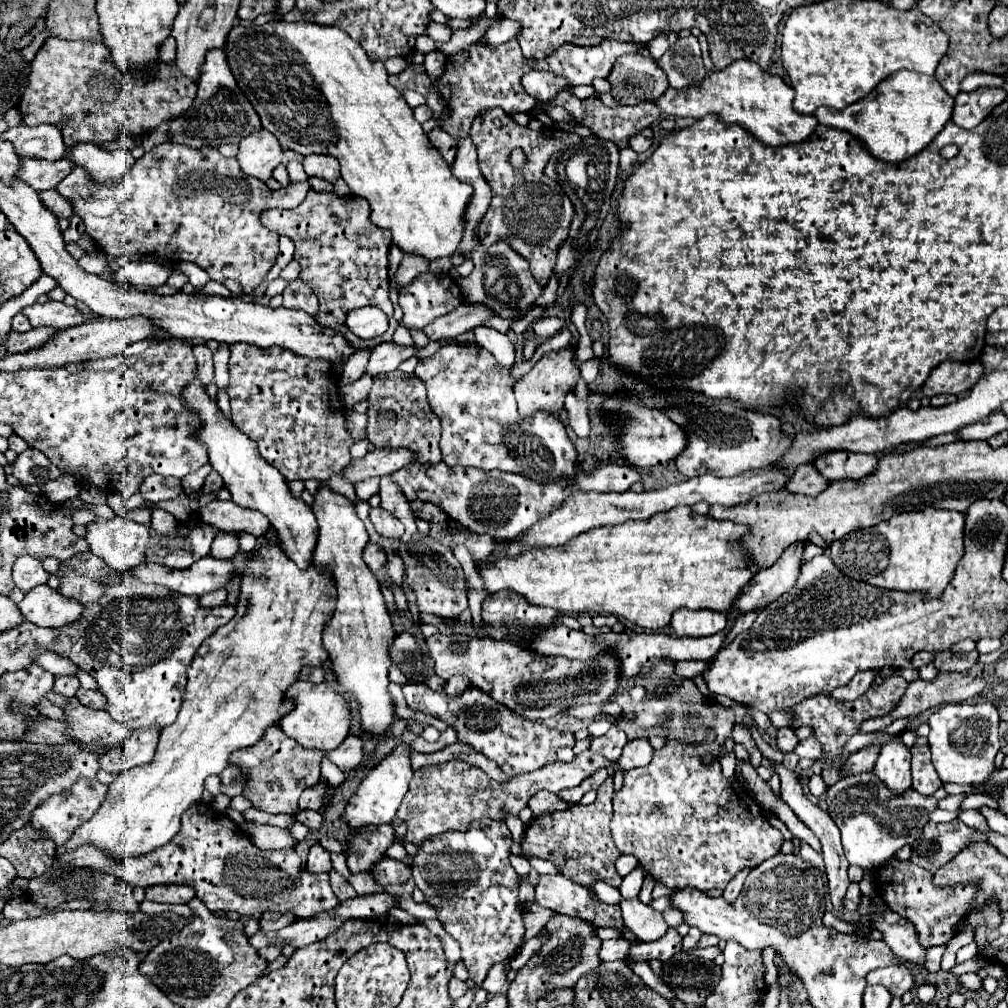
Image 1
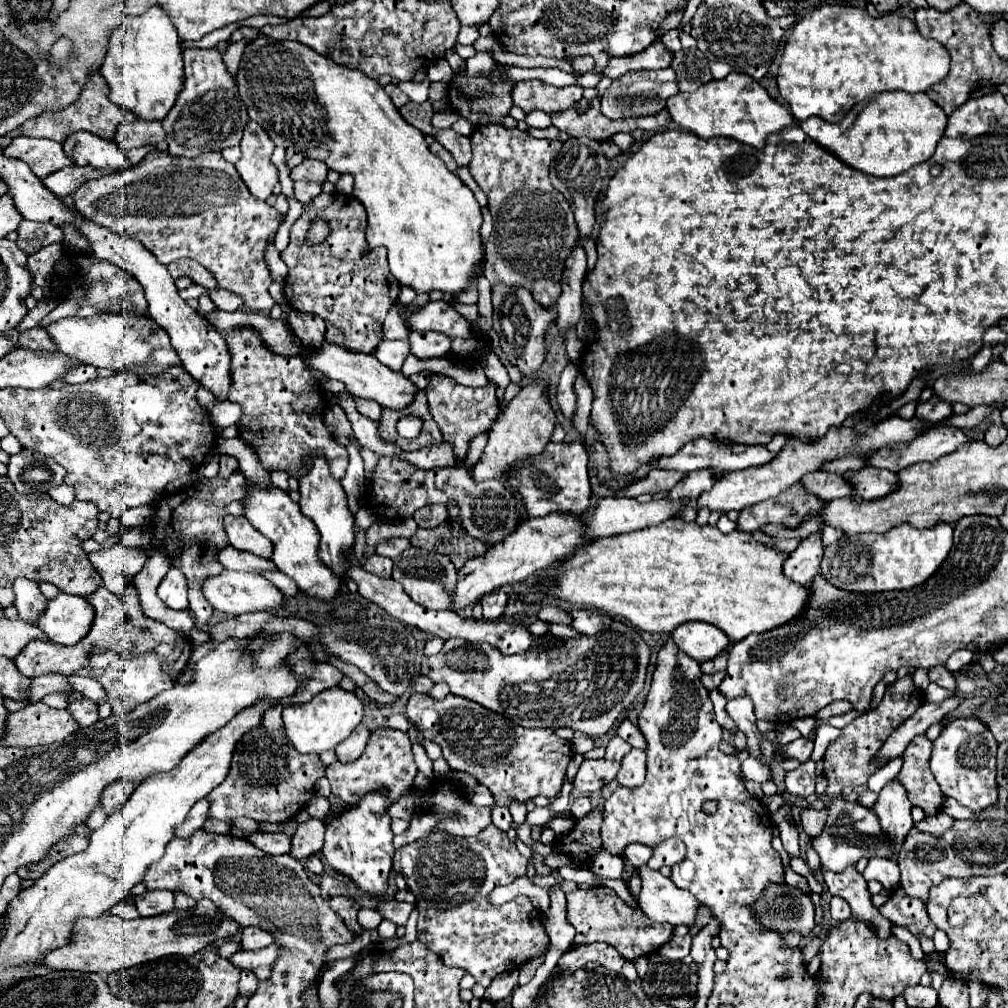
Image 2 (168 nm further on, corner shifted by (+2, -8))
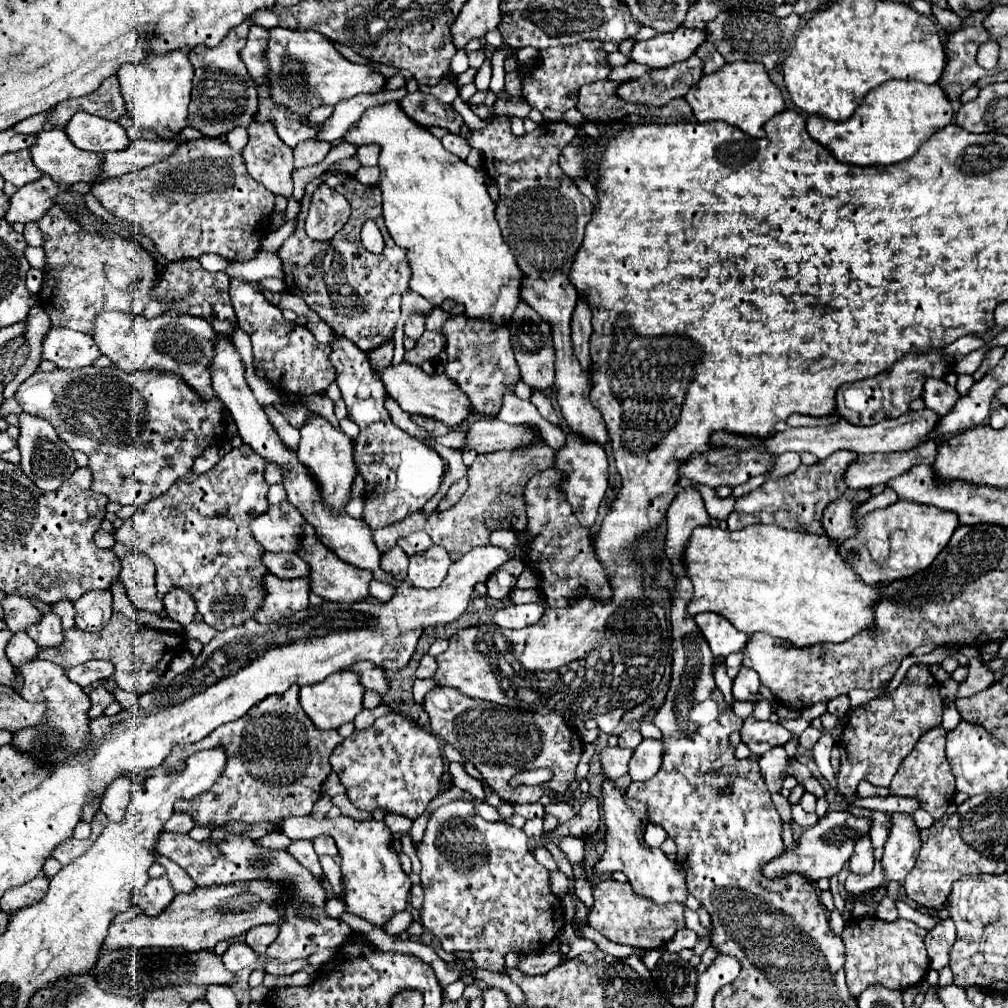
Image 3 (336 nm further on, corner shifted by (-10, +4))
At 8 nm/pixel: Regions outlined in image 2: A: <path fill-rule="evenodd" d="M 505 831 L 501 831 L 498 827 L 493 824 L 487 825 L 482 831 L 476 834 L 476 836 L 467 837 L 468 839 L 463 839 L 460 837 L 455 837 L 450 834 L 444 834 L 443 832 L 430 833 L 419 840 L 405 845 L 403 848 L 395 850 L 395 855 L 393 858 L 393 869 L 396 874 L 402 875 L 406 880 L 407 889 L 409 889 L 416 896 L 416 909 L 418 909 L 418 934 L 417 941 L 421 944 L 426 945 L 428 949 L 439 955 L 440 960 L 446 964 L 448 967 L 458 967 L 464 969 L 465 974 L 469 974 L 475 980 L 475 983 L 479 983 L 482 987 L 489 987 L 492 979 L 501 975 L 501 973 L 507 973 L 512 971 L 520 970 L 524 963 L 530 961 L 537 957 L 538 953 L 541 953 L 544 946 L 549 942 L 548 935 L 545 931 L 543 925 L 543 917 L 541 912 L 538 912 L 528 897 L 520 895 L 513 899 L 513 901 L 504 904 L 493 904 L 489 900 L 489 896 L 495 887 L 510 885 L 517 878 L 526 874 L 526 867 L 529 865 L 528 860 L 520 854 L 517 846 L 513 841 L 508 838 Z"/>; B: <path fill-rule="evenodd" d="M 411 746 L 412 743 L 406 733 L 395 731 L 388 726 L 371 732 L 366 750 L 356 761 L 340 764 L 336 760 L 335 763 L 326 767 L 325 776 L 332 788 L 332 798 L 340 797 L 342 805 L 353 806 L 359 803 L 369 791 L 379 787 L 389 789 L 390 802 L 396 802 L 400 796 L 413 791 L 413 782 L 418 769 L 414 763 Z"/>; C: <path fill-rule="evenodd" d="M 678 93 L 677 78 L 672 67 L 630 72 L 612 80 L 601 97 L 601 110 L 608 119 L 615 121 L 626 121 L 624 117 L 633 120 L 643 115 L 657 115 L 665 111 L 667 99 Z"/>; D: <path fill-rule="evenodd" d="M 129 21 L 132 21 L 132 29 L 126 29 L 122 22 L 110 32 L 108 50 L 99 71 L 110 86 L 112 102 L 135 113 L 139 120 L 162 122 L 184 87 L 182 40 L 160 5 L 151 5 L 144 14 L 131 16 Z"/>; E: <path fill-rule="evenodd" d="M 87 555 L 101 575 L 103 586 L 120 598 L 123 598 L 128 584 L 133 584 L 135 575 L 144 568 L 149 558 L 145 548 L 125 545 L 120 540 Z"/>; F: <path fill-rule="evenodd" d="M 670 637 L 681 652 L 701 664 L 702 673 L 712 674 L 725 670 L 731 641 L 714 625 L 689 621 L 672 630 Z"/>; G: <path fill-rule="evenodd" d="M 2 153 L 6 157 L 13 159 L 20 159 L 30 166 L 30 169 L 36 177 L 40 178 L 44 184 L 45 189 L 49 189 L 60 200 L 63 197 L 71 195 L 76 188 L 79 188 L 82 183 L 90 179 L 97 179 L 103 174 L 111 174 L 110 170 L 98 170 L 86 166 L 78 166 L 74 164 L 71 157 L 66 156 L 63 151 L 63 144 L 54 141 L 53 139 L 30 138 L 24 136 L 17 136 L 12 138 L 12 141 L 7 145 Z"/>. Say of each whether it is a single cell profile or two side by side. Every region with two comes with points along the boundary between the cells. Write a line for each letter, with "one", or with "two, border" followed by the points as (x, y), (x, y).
A: one
B: one
C: one
D: one
E: one
F: two, border (727, 649), (724, 648), (716, 656), (705, 660), (701, 664)
G: two, border (73, 164), (55, 170), (41, 180)

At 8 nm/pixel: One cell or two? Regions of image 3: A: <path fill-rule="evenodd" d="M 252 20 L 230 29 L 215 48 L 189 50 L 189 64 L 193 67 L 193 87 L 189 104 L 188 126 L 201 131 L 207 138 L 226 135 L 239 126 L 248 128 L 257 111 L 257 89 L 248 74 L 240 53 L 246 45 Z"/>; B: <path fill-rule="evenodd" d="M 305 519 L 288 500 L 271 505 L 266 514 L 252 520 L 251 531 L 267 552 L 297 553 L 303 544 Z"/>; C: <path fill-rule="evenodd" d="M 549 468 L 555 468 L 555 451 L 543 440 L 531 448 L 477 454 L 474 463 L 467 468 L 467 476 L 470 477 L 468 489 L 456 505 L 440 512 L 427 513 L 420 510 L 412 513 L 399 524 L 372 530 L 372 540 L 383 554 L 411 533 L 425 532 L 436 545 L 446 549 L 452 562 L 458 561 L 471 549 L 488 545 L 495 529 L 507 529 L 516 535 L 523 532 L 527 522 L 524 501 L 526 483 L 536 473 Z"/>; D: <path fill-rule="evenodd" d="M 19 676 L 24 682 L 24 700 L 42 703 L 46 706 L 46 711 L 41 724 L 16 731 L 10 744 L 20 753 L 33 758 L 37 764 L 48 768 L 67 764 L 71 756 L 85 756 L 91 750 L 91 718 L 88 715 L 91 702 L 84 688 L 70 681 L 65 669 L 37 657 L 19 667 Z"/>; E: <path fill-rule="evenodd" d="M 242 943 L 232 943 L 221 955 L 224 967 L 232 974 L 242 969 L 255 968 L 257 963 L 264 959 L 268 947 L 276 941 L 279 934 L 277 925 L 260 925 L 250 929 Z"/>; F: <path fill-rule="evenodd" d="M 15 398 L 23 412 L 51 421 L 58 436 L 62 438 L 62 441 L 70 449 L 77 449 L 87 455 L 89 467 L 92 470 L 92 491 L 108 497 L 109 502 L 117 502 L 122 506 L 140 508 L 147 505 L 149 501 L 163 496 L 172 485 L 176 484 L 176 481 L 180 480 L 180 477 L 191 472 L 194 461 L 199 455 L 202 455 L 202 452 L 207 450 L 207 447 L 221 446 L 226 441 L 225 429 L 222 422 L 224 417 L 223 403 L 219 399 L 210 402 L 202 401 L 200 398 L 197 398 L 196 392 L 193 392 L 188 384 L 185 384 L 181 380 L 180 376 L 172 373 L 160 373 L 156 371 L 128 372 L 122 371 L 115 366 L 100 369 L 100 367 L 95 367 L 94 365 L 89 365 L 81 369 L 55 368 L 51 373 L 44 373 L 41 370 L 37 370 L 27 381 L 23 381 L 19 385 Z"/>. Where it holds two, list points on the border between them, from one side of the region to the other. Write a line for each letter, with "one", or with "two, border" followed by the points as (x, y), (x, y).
A: one
B: one
C: one
D: one
E: two, border (244, 941), (252, 950), (261, 959)
F: one

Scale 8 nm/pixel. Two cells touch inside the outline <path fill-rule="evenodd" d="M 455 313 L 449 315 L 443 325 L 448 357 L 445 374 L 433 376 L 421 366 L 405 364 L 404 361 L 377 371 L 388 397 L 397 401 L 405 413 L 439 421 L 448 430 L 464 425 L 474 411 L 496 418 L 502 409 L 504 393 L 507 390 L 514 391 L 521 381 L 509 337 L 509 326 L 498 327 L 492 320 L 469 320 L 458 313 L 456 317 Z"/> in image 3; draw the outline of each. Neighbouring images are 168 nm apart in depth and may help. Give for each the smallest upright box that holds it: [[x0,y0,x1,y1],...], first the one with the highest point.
[[443,313,521,418],[377,361,474,430]]

